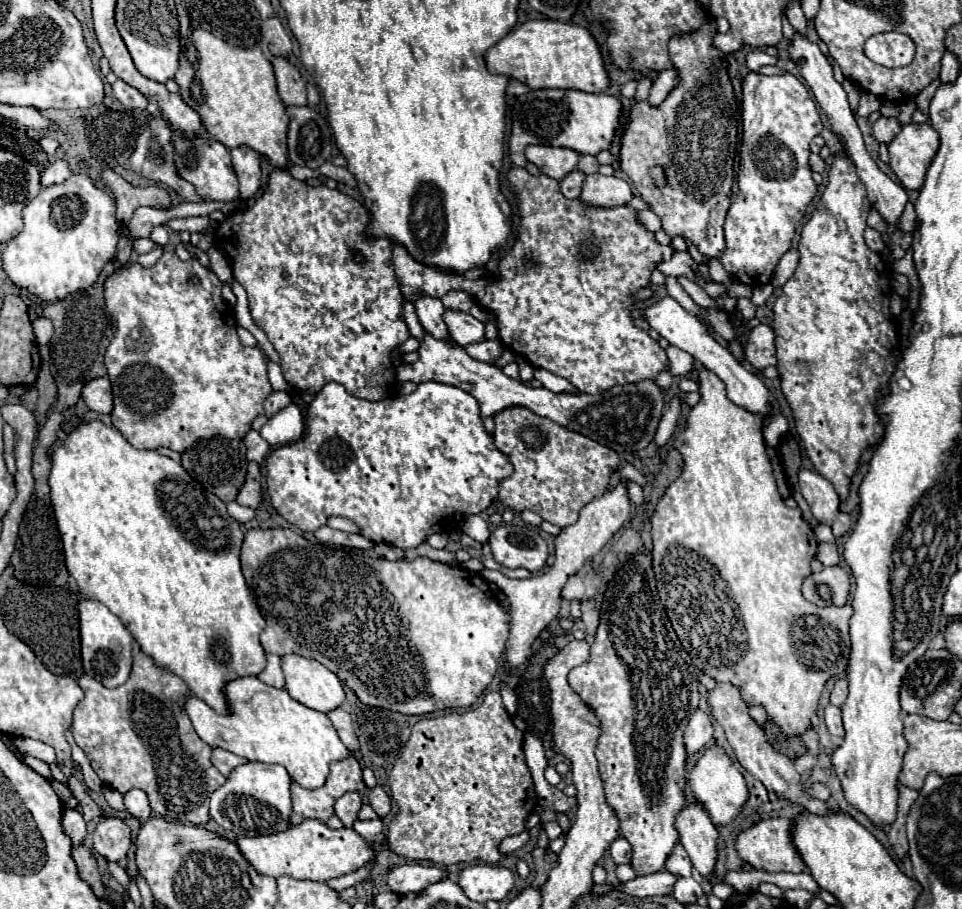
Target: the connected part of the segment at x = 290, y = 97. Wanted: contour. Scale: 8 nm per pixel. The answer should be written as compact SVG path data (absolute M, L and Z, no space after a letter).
M273 57L271 63L275 67L277 87L279 87L279 95L283 97L283 103L287 107L289 105L307 105L305 83L303 83L299 71L285 57Z

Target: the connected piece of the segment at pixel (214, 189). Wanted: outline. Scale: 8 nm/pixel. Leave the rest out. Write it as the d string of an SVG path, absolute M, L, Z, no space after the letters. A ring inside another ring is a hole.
M175 129L173 143L179 175L195 185L195 191L203 201L233 201L235 197L239 197L239 181L231 167L231 155L225 145L215 139L211 139L211 143L191 143L191 139L179 139L179 135L175 135Z

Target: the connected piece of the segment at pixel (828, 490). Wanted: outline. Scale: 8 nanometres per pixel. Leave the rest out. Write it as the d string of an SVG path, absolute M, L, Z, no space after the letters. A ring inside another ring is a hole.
M801 469L799 471L799 487L801 487L803 499L811 507L813 517L819 523L833 525L837 511L839 511L839 497L837 497L833 485L817 471Z

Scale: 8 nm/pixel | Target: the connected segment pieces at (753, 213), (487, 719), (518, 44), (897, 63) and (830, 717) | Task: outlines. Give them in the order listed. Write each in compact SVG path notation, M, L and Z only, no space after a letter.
M753 71L745 77L739 195L727 211L727 249L719 257L737 281L749 287L769 283L781 255L791 249L795 229L817 193L809 167L809 143L821 129L823 123L811 93L797 77L791 73L765 77Z
M487 693L487 697L483 699L483 703L475 709L469 709L465 713L449 713L445 717L435 717L435 719L421 719L413 725L411 729L411 737L405 745L405 751L401 753L401 757L395 761L391 773L389 773L389 789L393 799L399 805L399 813L397 817L391 821L389 825L389 847L391 851L395 851L397 855L405 857L405 859L413 859L413 861L431 861L431 863L439 863L439 865L455 865L455 863L471 863L471 861L485 861L485 863L499 863L503 859L503 855L497 851L499 843L509 837L509 835L519 835L525 827L525 819L531 815L531 811L537 805L537 793L533 787L533 779L531 779L531 771L525 763L525 755L523 755L523 733L513 725L511 717L507 715L501 695L499 693Z
M553 19L525 21L493 45L485 53L485 61L491 73L519 79L531 89L579 89L585 93L605 93L609 89L609 73L595 37L589 29L575 23Z
M903 33L873 35L865 43L865 55L883 67L905 67L915 57L915 43Z
M827 705L825 707L825 723L827 723L827 729L833 737L843 737L845 735L845 729L843 729L843 721L841 721L841 709L835 707L835 705Z

